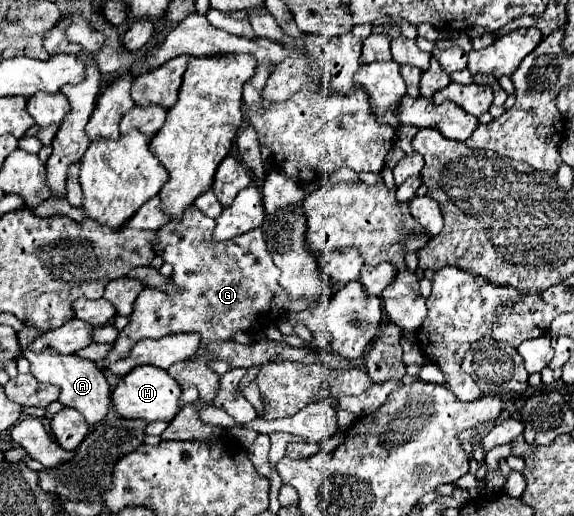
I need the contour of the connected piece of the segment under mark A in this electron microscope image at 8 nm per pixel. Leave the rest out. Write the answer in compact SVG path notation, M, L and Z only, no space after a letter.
M24 326L24 330L18 334L18 340L24 348L24 358L30 362L30 372L34 378L38 378L40 382L48 382L60 388L60 396L62 396L62 404L68 408L78 410L80 414L84 414L88 426L96 426L102 420L106 420L108 410L110 410L110 386L102 374L102 370L96 368L96 364L92 360L84 360L78 358L74 354L58 354L54 350L46 350L46 352L30 352L28 344L34 342L40 334L44 334L42 330Z

